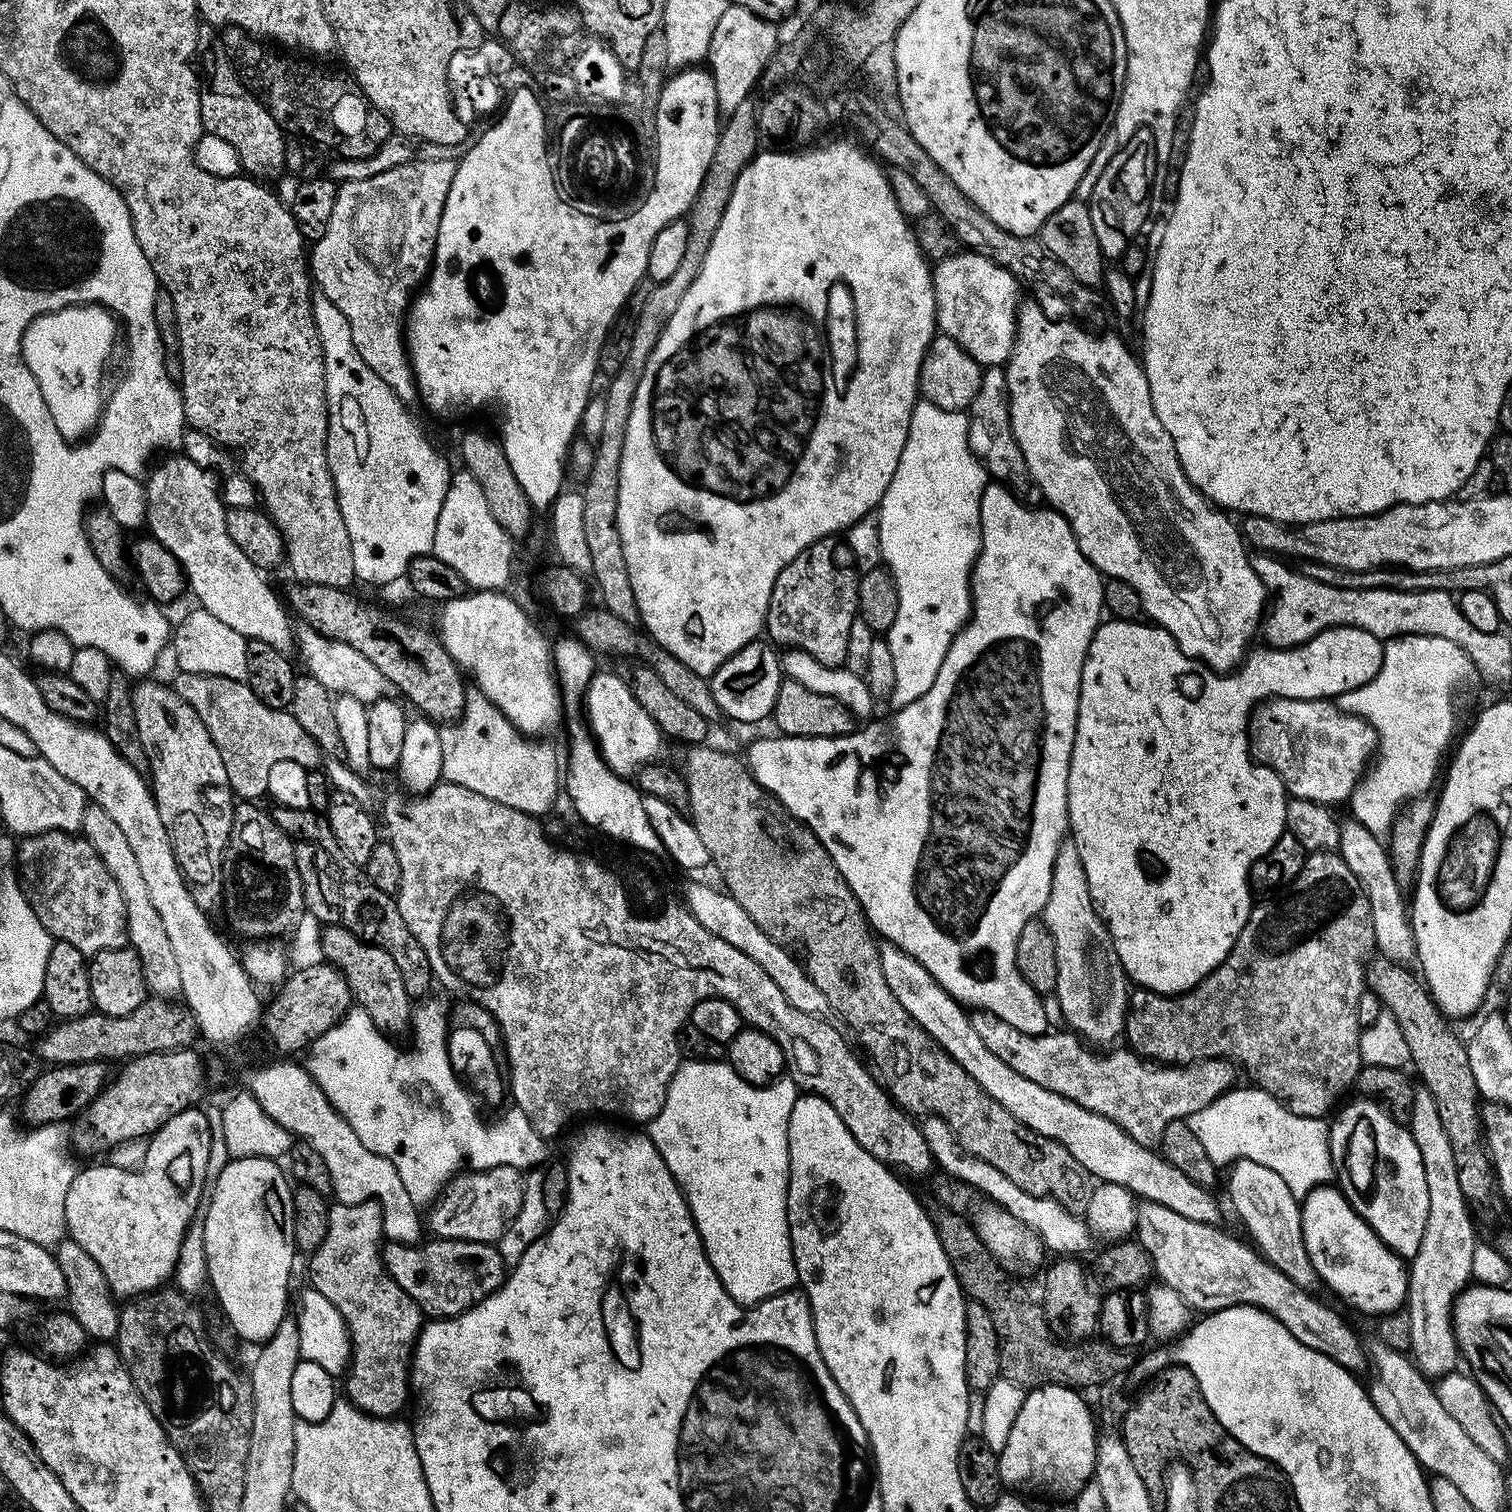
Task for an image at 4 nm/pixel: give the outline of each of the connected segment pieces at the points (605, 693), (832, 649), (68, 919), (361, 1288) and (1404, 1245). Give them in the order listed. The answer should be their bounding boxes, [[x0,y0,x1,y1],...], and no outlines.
[[584,671,666,778],[764,536,859,668],[18,832,128,958],[308,1200,422,1418],[1328,1098,1430,1258]]

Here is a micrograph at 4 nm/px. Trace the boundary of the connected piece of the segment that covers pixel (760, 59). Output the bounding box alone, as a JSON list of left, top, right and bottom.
[706,2,778,114]

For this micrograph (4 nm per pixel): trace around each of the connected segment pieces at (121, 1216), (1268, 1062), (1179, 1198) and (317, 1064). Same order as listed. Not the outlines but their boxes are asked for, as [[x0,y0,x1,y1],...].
[[66,1107,214,1298],[1126,851,1376,1117],[879,943,1220,1224],[306,998,545,1206]]

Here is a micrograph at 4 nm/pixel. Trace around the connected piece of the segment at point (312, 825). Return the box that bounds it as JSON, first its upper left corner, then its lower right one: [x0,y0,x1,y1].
[270,806,434,997]

